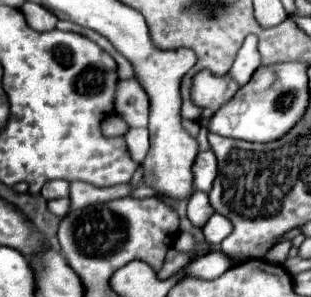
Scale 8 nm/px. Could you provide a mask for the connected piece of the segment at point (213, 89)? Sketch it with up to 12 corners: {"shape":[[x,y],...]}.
{"shape":[[200,70],[190,94],[198,96],[202,118],[210,118],[238,90],[226,74]]}

